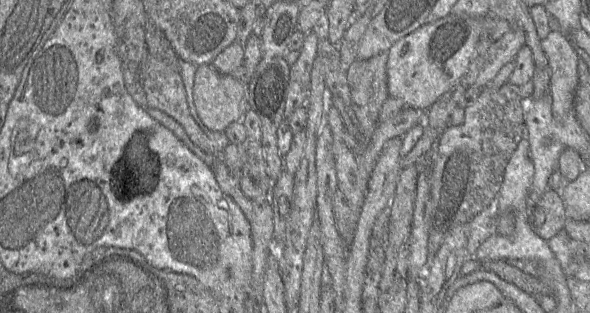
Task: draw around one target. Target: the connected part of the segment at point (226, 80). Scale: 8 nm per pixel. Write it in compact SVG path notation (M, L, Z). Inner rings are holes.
M211 64L197 67L193 88L194 103L202 123L210 130L224 132L233 122L241 121L249 110L247 86L229 74L222 74Z

